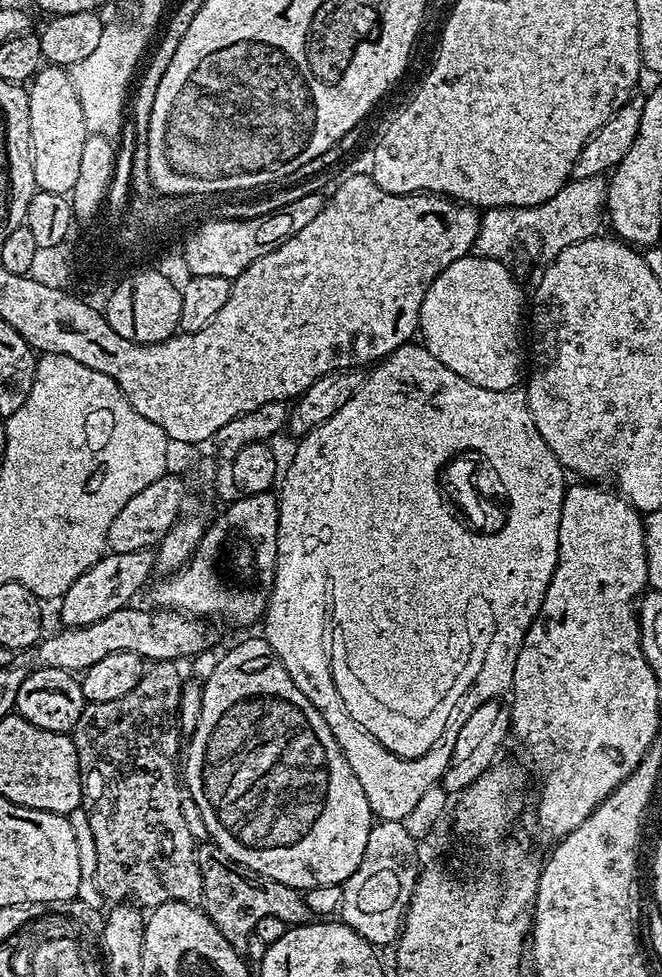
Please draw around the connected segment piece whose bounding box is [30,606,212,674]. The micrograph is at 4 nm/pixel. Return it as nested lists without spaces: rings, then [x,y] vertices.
[[[129,606],[110,614],[110,618],[102,618],[102,622],[92,622],[90,626],[81,628],[64,628],[57,636],[45,635],[40,643],[31,649],[33,669],[37,668],[61,668],[73,674],[83,673],[85,668],[94,666],[101,658],[106,658],[106,654],[118,654],[119,652],[129,652],[144,657],[145,661],[155,662],[157,660],[175,660],[184,662],[187,656],[196,656],[199,652],[204,652],[212,644],[212,636],[208,633],[207,623],[193,618],[185,613],[175,610],[152,610],[147,612],[144,608]]]

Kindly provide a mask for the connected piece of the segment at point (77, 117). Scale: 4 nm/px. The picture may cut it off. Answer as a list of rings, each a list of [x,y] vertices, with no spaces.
[[[64,66],[41,67],[32,77],[27,94],[36,187],[41,192],[71,193],[82,163],[82,146],[86,146],[86,138],[90,133],[69,69]]]

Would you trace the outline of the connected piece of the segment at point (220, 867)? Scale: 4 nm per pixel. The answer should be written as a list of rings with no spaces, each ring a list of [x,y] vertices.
[[[211,842],[201,843],[197,847],[196,857],[198,858],[198,870],[202,870],[202,890],[204,891],[202,907],[214,922],[214,926],[218,926],[218,930],[224,935],[226,942],[230,942],[230,946],[234,946],[236,952],[243,953],[245,951],[247,940],[249,936],[255,933],[256,924],[261,918],[267,916],[282,918],[282,922],[286,926],[309,923],[310,913],[304,901],[304,892],[301,889],[291,888],[282,882],[274,882],[274,878],[259,876],[257,872],[245,874],[243,871],[238,870],[238,865],[222,849]]]

